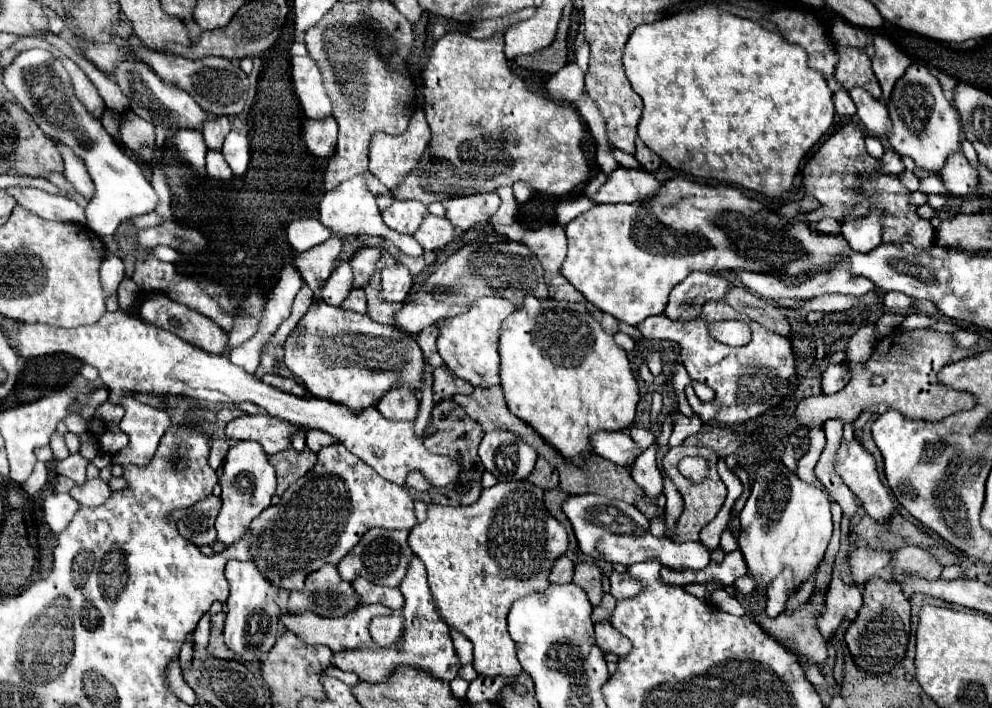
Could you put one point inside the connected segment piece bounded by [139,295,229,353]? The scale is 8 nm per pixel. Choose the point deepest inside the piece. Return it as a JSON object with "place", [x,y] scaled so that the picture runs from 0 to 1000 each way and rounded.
{"place":[197,463]}

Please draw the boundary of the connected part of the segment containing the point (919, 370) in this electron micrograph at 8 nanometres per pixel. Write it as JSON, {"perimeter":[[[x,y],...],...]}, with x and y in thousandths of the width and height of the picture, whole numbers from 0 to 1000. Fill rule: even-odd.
{"perimeter":[[[934,465],[906,470],[902,468],[900,473],[888,479],[882,487],[874,516],[860,516],[858,521],[860,532],[852,549],[848,549],[842,558],[809,564],[803,572],[799,589],[811,609],[816,609],[822,597],[830,597],[838,589],[846,589],[850,595],[864,592],[876,575],[882,575],[884,586],[888,586],[894,578],[904,578],[916,592],[949,595],[955,586],[961,586],[983,572],[983,564],[977,555],[967,555],[945,541],[945,527],[959,513],[959,501],[963,493],[965,490],[957,470],[945,470]],[[880,530],[888,530],[892,535],[890,544],[880,544],[878,541]]]}

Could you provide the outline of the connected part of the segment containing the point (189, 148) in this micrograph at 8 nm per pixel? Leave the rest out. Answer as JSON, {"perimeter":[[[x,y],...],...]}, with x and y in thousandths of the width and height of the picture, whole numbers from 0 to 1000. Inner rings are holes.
{"perimeter":[[[180,185],[174,194],[174,202],[178,208],[182,227],[189,230],[197,247],[205,247],[207,244],[207,216],[209,216],[205,188],[203,185]]]}

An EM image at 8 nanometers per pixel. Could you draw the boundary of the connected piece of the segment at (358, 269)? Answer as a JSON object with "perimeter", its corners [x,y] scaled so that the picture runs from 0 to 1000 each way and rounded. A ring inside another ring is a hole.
{"perimeter":[[[362,349],[352,374],[356,380],[356,405],[368,405],[368,397],[376,388],[376,377],[384,363],[384,352],[374,352],[374,349]]]}

